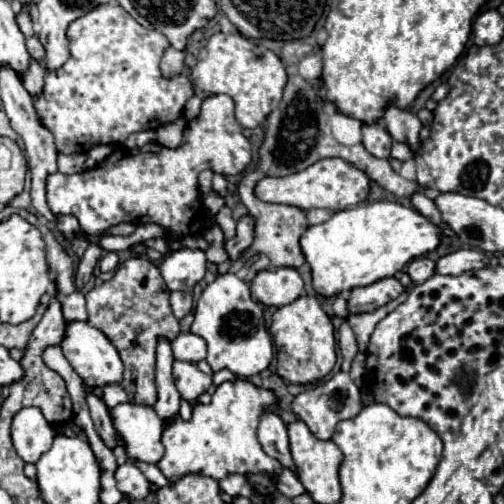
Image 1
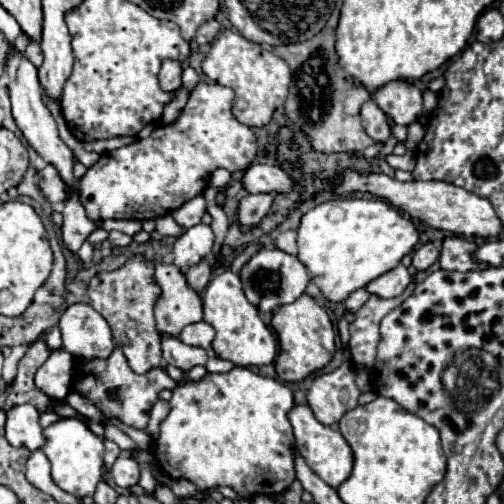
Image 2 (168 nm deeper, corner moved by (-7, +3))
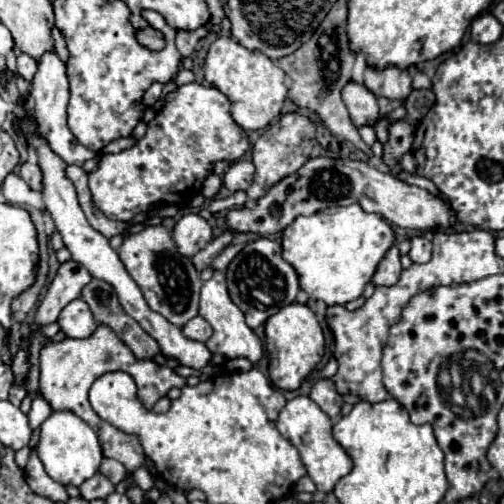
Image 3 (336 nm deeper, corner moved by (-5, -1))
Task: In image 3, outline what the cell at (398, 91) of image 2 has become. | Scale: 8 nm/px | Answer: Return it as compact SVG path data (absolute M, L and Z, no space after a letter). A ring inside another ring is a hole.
M385 66L385 68L365 68L365 86L375 94L375 96L385 96L385 98L397 98L405 100L409 96L411 88L411 72L407 68L397 68L397 66Z

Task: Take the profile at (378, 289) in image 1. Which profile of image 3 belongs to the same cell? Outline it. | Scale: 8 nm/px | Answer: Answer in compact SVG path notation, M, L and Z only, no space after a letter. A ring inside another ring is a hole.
M395 242L393 248L385 252L385 260L377 264L377 272L373 274L373 284L375 286L393 286L397 284L399 276L401 276L401 262L399 262L399 248Z

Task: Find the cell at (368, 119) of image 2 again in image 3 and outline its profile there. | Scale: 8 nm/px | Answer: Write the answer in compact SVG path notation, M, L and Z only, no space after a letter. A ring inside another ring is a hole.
M351 80L341 90L341 98L343 98L355 126L363 126L363 124L373 126L375 124L375 120L379 116L379 106L377 106L377 96L373 92L369 92L369 88Z

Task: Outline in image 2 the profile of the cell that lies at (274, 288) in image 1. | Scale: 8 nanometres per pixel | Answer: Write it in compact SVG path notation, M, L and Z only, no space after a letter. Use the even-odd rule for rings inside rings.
M261 248L241 270L241 282L245 296L251 304L257 306L259 312L271 312L283 304L295 302L307 288L309 274L307 268L291 254L279 248Z

